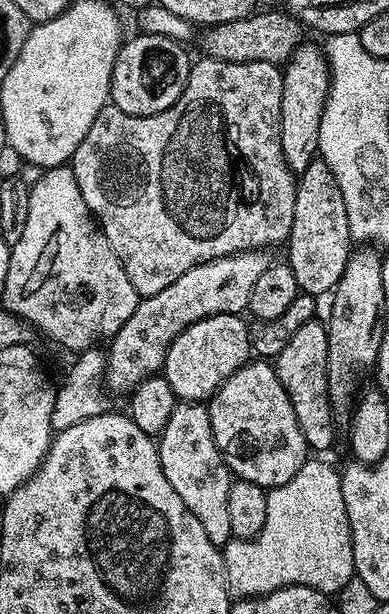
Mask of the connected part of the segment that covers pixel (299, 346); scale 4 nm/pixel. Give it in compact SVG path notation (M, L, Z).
M318 320L302 325L292 335L292 341L285 346L284 352L273 359L272 365L280 384L284 384L284 392L288 392L288 400L292 400L292 412L296 412L296 424L300 424L300 432L304 432L307 447L324 449L333 440L336 425L330 409L326 379L325 325Z

